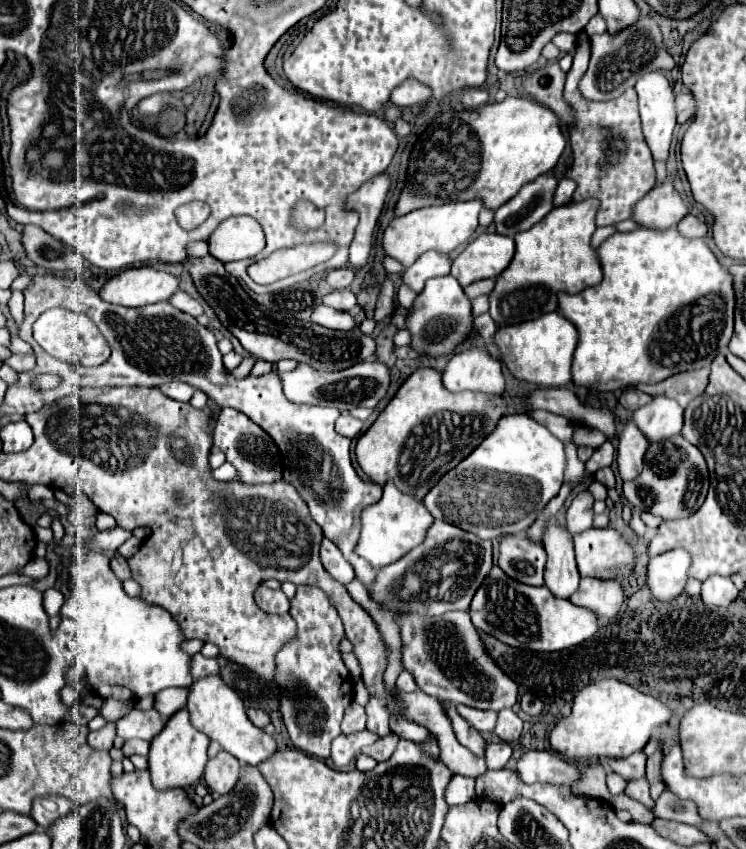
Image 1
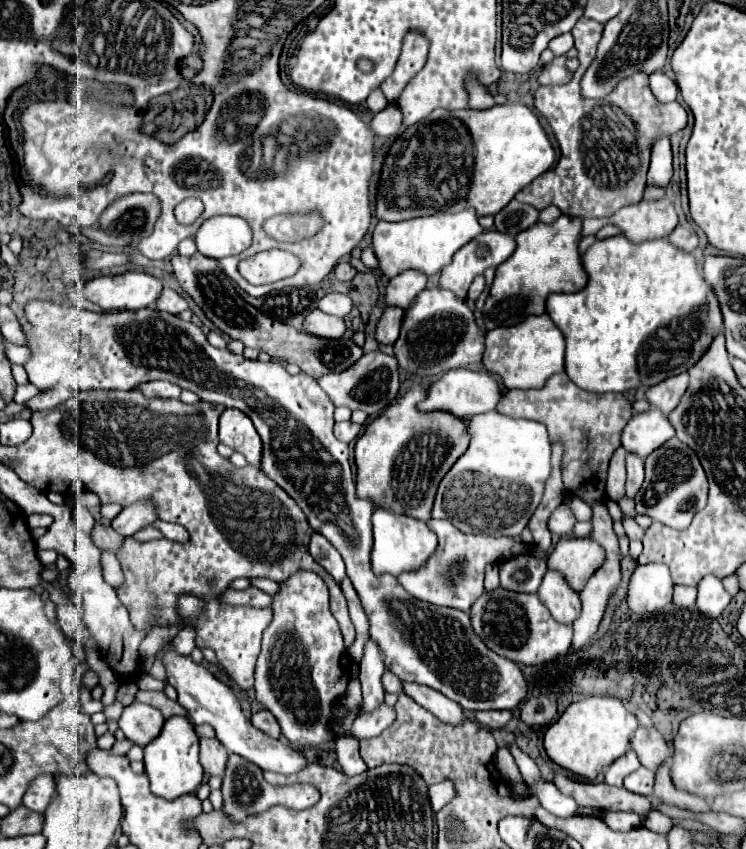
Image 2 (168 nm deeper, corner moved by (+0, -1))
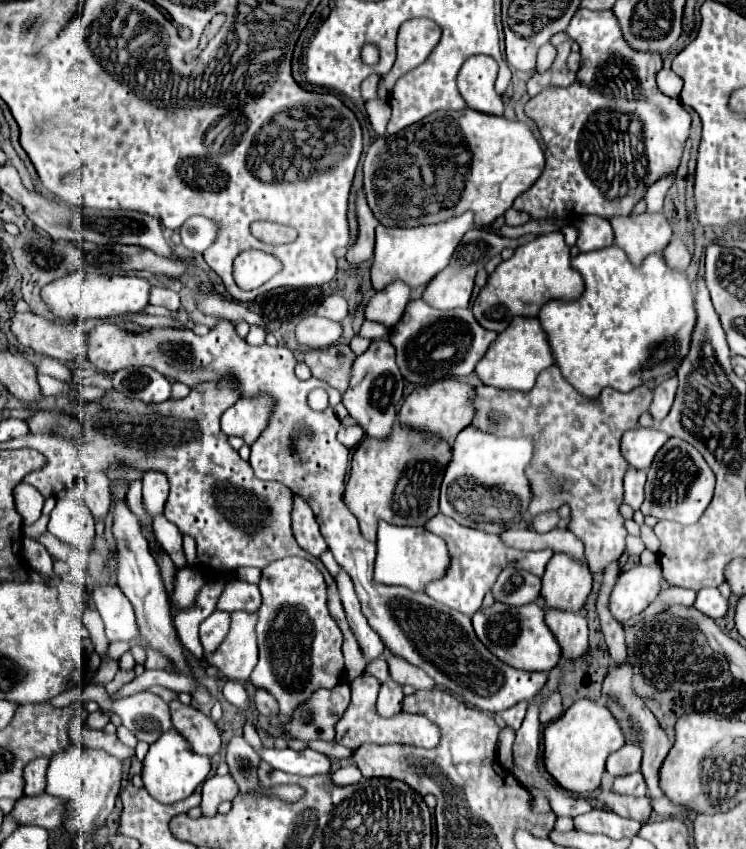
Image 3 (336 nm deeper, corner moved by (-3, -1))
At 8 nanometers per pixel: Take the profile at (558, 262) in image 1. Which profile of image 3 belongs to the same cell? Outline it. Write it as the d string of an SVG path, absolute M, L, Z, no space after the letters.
M561 232L543 234L537 240L519 246L509 260L503 260L489 276L473 304L475 320L493 332L503 332L513 316L537 316L549 300L575 300L583 294L583 278L571 268L569 248Z

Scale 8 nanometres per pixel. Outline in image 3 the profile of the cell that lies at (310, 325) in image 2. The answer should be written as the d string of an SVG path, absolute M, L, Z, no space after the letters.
M307 316L297 324L297 342L307 348L327 348L341 336L341 324L323 320L319 316Z

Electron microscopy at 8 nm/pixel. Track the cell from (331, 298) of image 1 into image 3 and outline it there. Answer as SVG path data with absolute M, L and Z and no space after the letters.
M329 296L315 310L315 314L317 316L323 316L323 318L329 318L333 322L341 322L349 314L349 306L347 306L347 300L345 298L341 298L341 296Z

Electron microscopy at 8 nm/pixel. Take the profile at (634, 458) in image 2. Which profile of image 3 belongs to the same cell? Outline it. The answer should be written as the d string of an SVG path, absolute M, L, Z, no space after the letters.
M629 468L625 474L625 504L633 510L639 510L643 504L643 486L645 486L645 472Z

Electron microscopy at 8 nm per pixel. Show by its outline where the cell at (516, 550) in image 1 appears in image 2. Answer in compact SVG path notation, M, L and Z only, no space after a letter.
M518 554L500 564L500 584L514 592L536 592L546 574L546 560L528 554Z

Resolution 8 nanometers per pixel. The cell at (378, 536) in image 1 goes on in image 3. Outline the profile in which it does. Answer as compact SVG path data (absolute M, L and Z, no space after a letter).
M379 522L377 532L377 560L375 560L375 580L387 586L405 586L413 592L423 592L433 580L447 574L449 552L443 538L415 526L393 526Z

